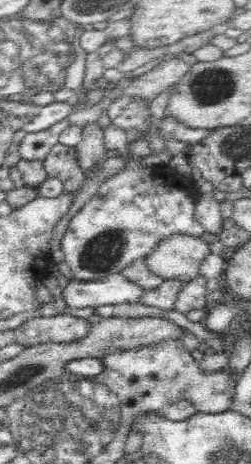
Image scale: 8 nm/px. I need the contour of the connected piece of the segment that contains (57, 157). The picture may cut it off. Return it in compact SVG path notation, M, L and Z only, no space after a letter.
M59 143L42 161L48 177L61 180L64 193L79 191L86 180L82 169L77 165L76 155L75 148Z

